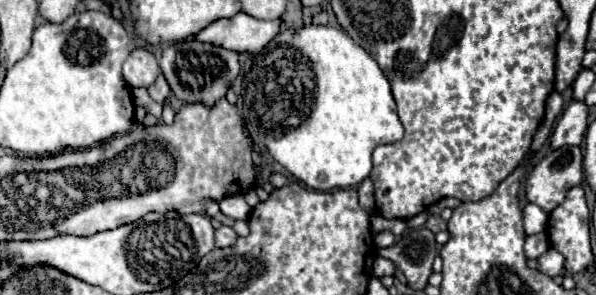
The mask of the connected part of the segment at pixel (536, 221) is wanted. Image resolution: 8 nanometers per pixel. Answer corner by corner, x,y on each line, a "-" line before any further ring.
526,204
526,208
524,208
524,232
528,236
544,232
546,220
548,220
548,214
542,208
538,208
536,204

